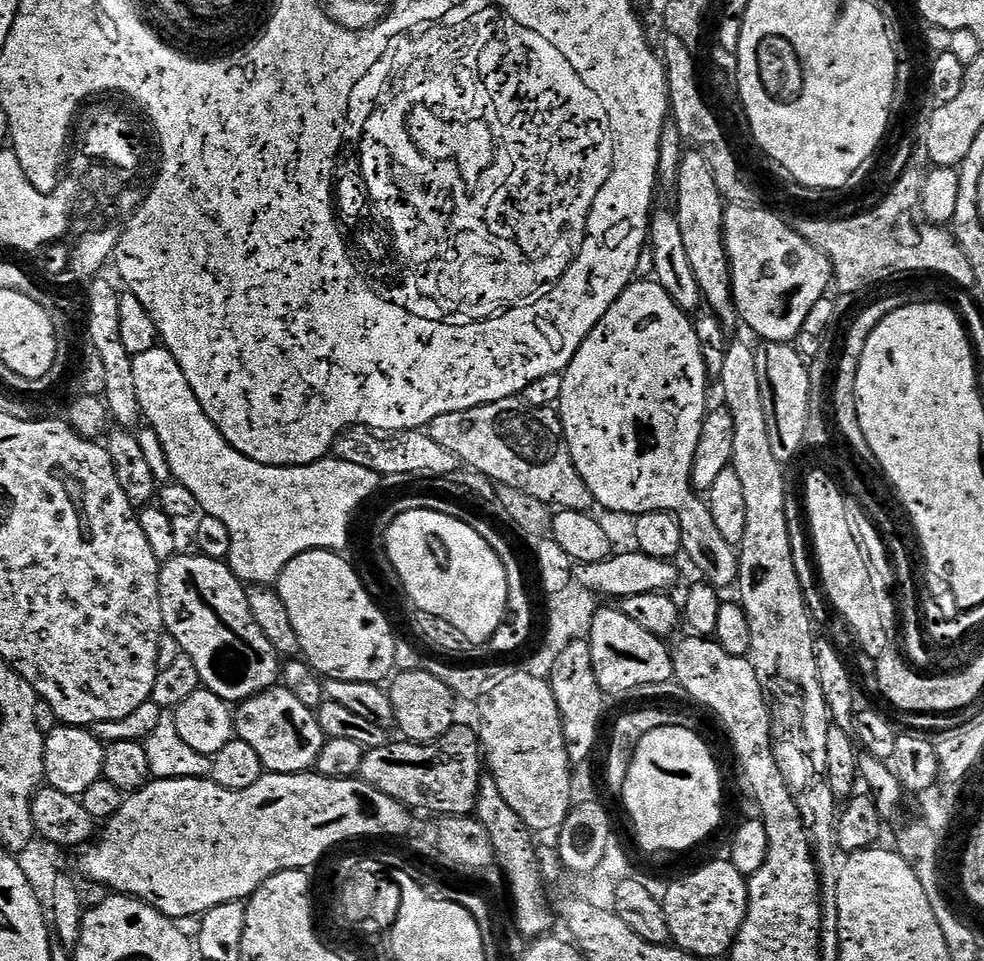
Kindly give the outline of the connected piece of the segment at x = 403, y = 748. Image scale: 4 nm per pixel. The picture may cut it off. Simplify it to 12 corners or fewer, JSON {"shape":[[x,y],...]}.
{"shape":[[479,733],[367,749],[359,779],[412,810],[475,813]]}

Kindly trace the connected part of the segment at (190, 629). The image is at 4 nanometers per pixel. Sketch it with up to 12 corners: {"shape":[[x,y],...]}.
{"shape":[[223,560],[160,566],[169,637],[229,705],[277,687],[282,658]]}

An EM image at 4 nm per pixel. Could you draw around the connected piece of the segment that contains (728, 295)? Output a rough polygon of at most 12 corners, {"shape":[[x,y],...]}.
{"shape":[[703,152],[685,155],[674,211],[704,304],[737,323],[726,201]]}

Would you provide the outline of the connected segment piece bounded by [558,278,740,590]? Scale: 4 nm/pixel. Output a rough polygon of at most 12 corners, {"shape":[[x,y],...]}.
{"shape":[[637,278],[562,373],[597,505],[672,512],[717,590],[737,549],[692,486],[696,325]]}

